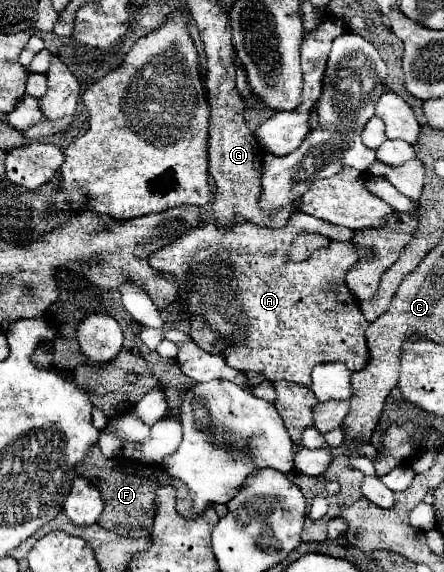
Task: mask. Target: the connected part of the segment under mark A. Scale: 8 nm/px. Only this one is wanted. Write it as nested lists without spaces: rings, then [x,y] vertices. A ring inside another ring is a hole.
[[[299,210],[291,214],[287,226],[281,230],[259,228],[245,220],[235,220],[235,224],[229,228],[217,228],[215,220],[209,218],[205,226],[193,228],[173,244],[157,250],[149,262],[159,272],[171,272],[177,276],[177,302],[181,302],[189,316],[203,314],[209,326],[233,344],[223,354],[229,366],[263,374],[269,382],[287,380],[309,386],[311,370],[317,364],[343,362],[351,372],[359,372],[369,364],[371,358],[365,340],[365,330],[371,326],[371,322],[367,322],[367,318],[361,314],[359,302],[353,298],[353,292],[349,292],[345,284],[347,272],[353,270],[361,260],[361,252],[353,242],[341,242],[349,238],[353,238],[353,230],[329,224]],[[299,232],[317,232],[329,236],[331,244],[327,248],[319,248],[303,262],[291,262],[287,252]]]

